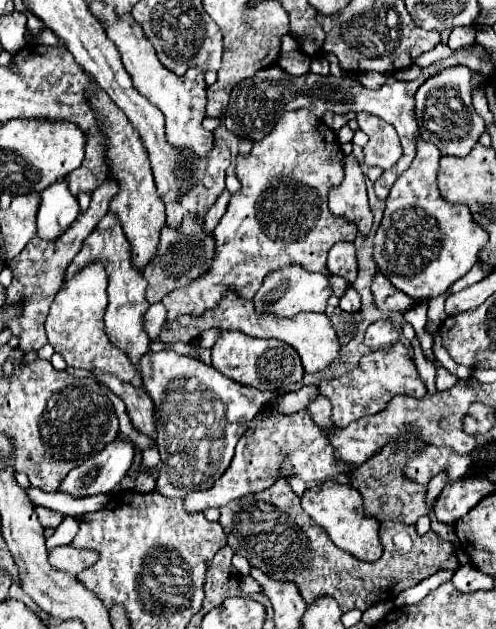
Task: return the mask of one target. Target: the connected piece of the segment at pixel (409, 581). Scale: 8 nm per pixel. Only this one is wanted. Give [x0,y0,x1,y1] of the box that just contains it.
[219,477,459,613]

